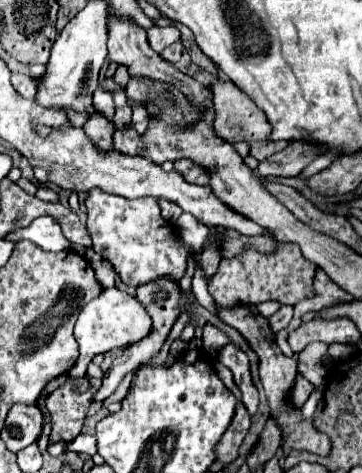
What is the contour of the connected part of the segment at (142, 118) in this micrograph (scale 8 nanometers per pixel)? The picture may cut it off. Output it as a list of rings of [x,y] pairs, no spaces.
[[[129,100],[128,104],[132,109],[132,121],[131,126],[137,131],[138,134],[143,136],[147,130],[149,119],[145,106],[139,105],[133,100]]]

